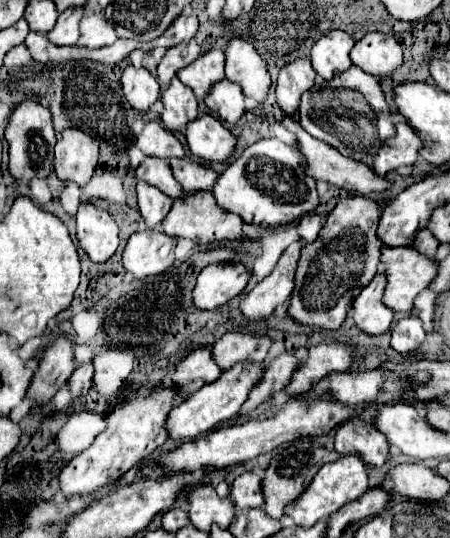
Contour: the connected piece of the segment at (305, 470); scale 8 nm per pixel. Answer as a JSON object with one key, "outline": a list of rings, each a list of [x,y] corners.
{"outline":[[[299,438],[293,444],[289,444],[287,448],[281,450],[281,454],[277,454],[271,460],[271,466],[265,472],[263,478],[263,496],[265,496],[265,512],[271,518],[281,518],[285,516],[285,506],[295,502],[297,496],[301,496],[305,492],[305,488],[311,484],[311,480],[315,478],[315,474],[319,472],[319,468],[325,462],[335,460],[335,452],[319,446],[317,442],[313,442],[311,438]]]}

